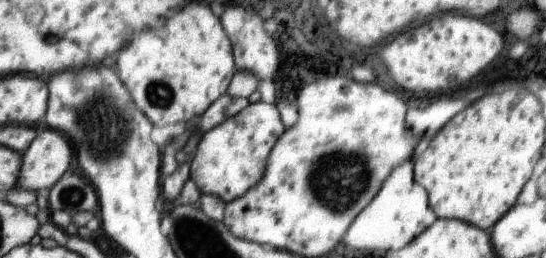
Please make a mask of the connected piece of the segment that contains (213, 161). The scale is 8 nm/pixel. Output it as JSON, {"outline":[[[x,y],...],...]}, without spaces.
{"outline":[[[249,104],[239,113],[203,133],[192,153],[189,178],[195,182],[201,194],[207,193],[223,203],[229,203],[261,181],[267,155],[283,131],[279,113],[273,104]]]}

